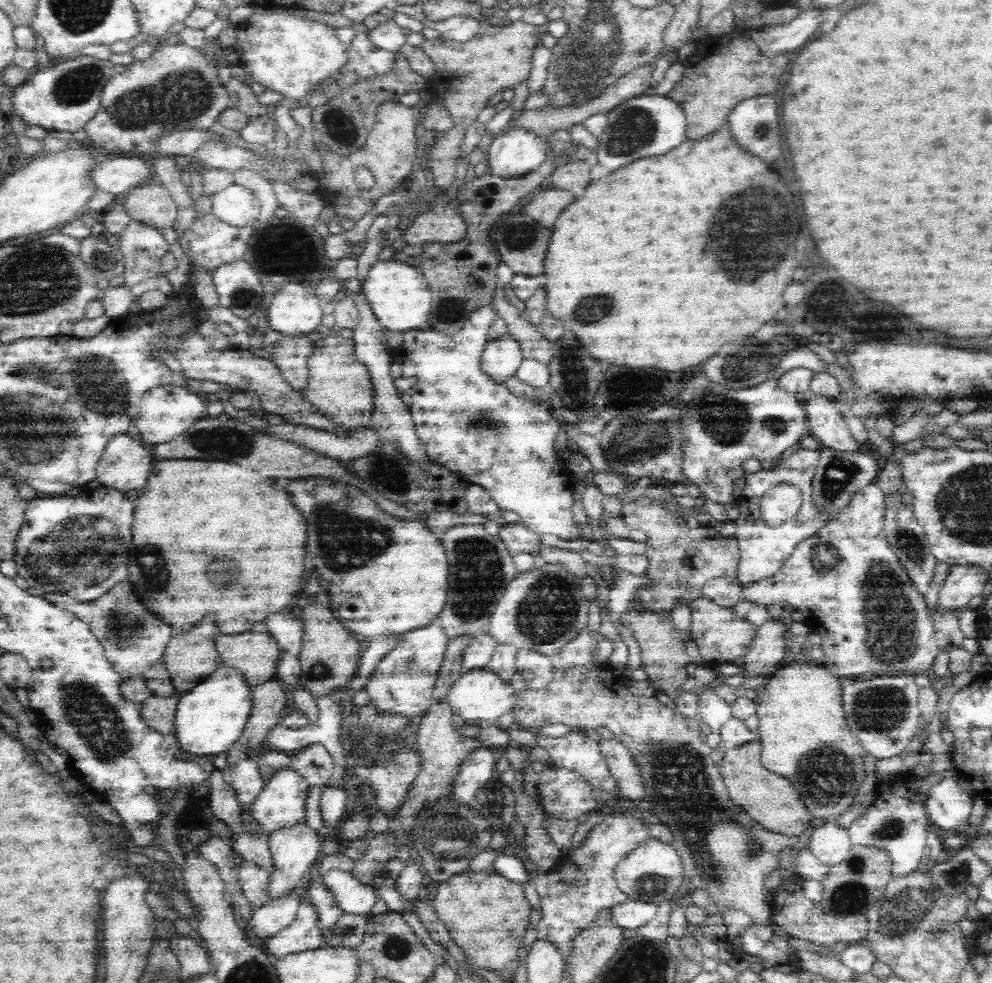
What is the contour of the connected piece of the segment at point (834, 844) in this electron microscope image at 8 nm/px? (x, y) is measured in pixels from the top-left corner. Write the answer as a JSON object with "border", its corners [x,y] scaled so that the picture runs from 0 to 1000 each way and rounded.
{"border":[[[835,835],[817,846],[814,864],[827,879],[840,882],[854,873],[858,861],[855,844]]]}

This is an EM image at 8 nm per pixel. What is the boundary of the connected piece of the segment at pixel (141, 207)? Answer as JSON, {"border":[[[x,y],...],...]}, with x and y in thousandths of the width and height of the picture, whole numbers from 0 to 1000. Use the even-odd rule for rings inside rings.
{"border":[[[157,183],[131,192],[124,209],[132,224],[159,234],[172,232],[178,221],[174,201]]]}

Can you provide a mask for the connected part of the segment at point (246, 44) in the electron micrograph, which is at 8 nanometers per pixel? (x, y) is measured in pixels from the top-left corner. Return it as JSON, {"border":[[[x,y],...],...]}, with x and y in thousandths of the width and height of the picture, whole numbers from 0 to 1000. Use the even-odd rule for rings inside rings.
{"border":[[[280,7],[257,11],[248,22],[238,25],[238,38],[238,48],[245,49],[244,67],[252,75],[252,83],[262,83],[267,91],[282,94],[297,105],[305,104],[306,98],[315,90],[343,73],[351,59],[350,46],[343,43],[337,27],[280,11]]]}

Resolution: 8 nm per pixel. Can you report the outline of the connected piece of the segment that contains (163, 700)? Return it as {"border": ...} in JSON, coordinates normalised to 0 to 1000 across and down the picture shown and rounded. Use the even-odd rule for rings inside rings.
{"border":[[[155,706],[149,712],[145,712],[141,724],[145,729],[145,737],[163,747],[174,746],[179,712],[178,707],[159,709]]]}

